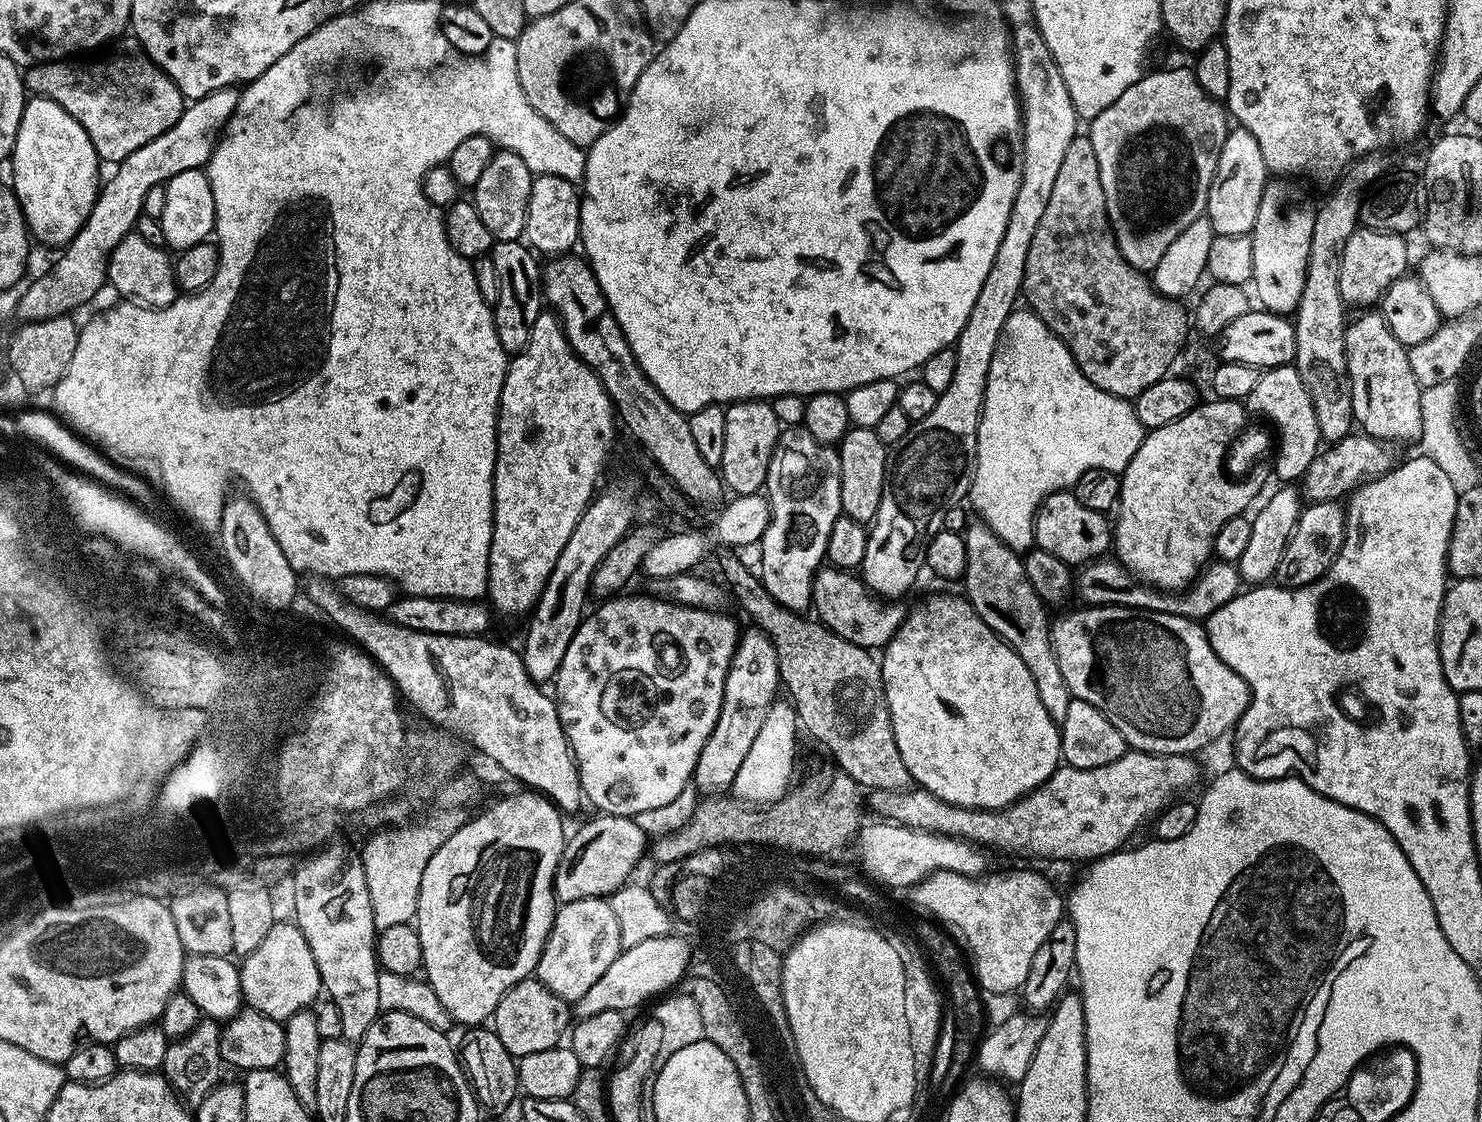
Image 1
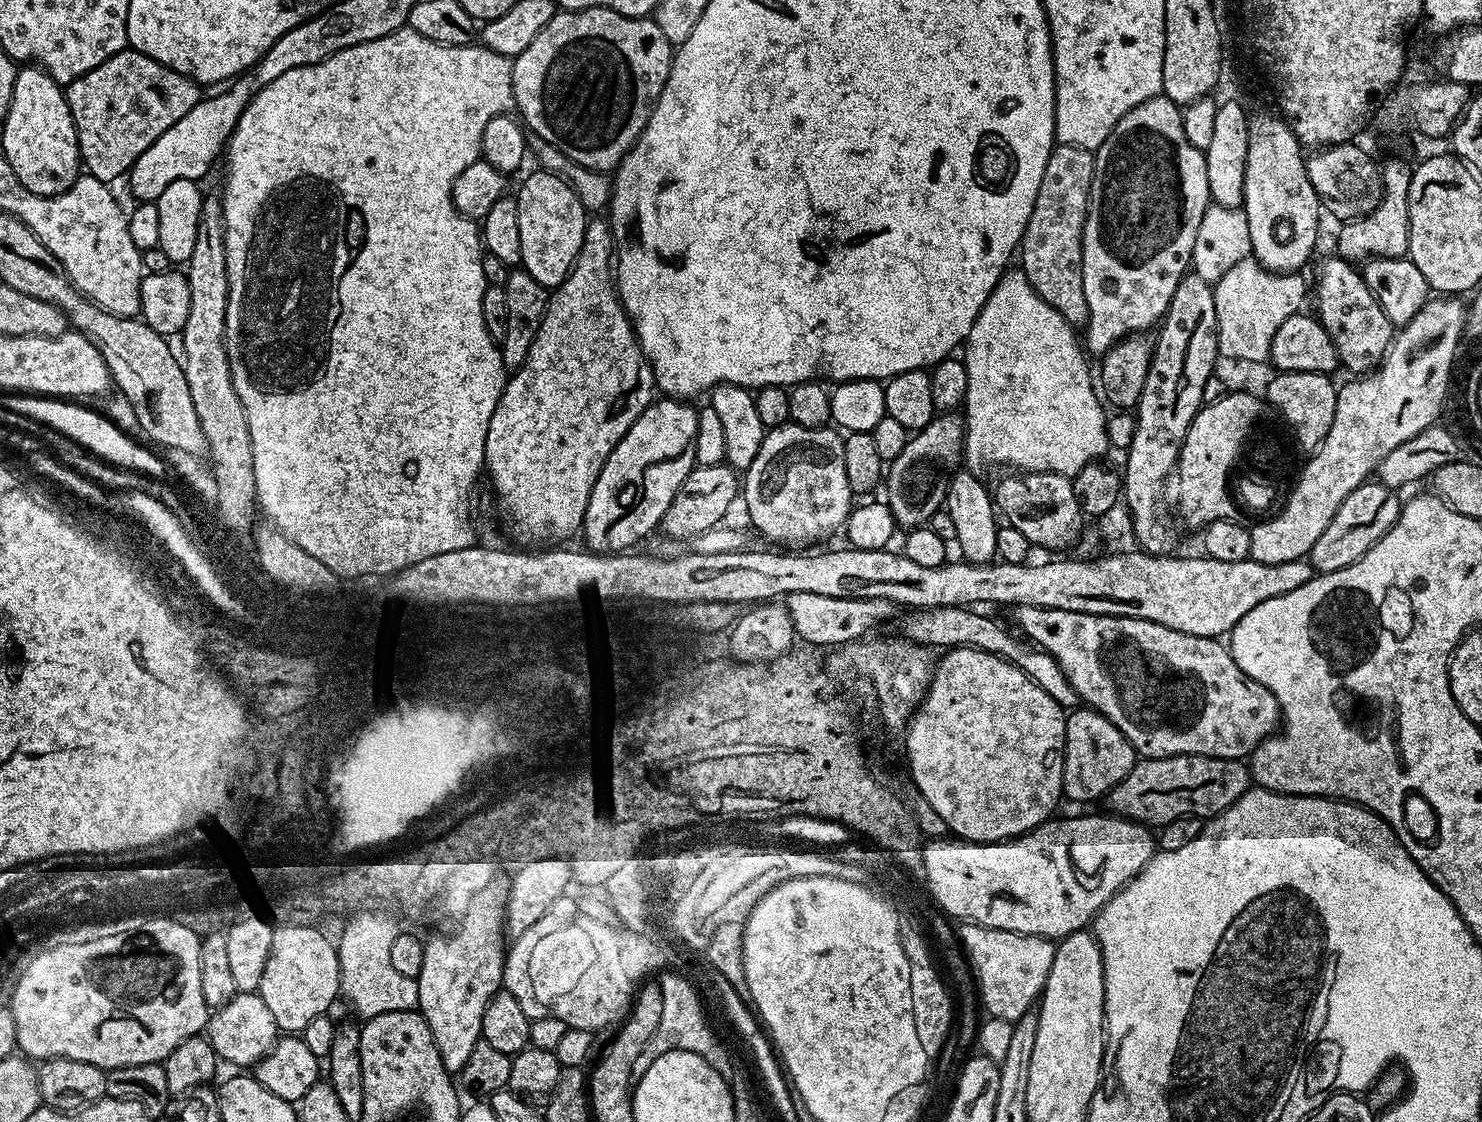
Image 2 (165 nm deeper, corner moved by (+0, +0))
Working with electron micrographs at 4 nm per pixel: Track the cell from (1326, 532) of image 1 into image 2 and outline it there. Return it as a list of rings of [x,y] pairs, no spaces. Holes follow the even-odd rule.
[[[1379,482],[1361,484],[1338,506],[1338,510],[1334,514],[1334,518],[1330,518],[1326,530],[1322,530],[1322,534],[1318,534],[1318,540],[1314,542],[1314,546],[1306,557],[1307,563],[1312,563],[1316,567],[1317,573],[1333,572],[1342,570],[1358,558],[1362,558],[1362,554],[1378,538],[1382,538],[1382,534],[1386,534],[1386,530],[1390,530],[1390,526],[1400,517],[1402,500],[1401,497],[1396,496],[1399,495],[1393,489],[1387,488],[1385,484]]]

